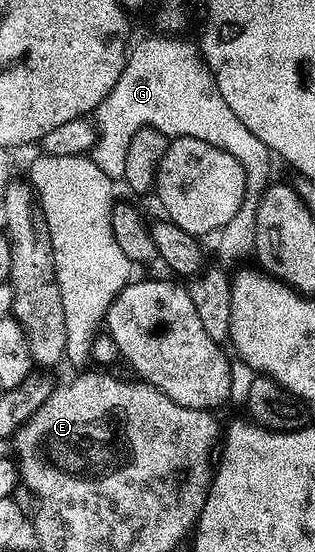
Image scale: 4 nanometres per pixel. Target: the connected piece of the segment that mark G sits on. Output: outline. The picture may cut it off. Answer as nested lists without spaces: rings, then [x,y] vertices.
[[[175,35],[154,36],[147,37],[144,41],[137,42],[136,45],[134,42],[130,46],[127,62],[121,71],[121,79],[117,79],[113,91],[109,91],[109,95],[95,110],[93,114],[95,144],[91,146],[89,156],[92,161],[97,163],[97,167],[101,167],[101,171],[105,171],[105,175],[122,179],[125,175],[125,155],[129,148],[129,141],[133,139],[133,135],[138,129],[143,128],[161,131],[169,139],[176,137],[201,139],[205,143],[213,143],[213,147],[233,155],[233,159],[237,159],[237,163],[241,163],[241,167],[245,171],[245,193],[242,195],[241,205],[233,218],[229,219],[229,222],[222,225],[215,233],[203,233],[203,236],[200,237],[200,244],[210,256],[213,254],[223,261],[235,261],[246,254],[248,256],[255,246],[257,203],[272,180],[273,154],[271,148],[265,143],[261,143],[261,139],[257,139],[257,135],[253,135],[253,131],[249,131],[249,127],[245,127],[245,123],[241,123],[241,119],[237,119],[237,115],[233,115],[233,111],[229,111],[229,103],[225,103],[225,99],[221,99],[221,91],[217,91],[217,83],[213,79],[206,61],[203,60],[198,44],[190,45],[187,41],[179,41],[183,39]]]

